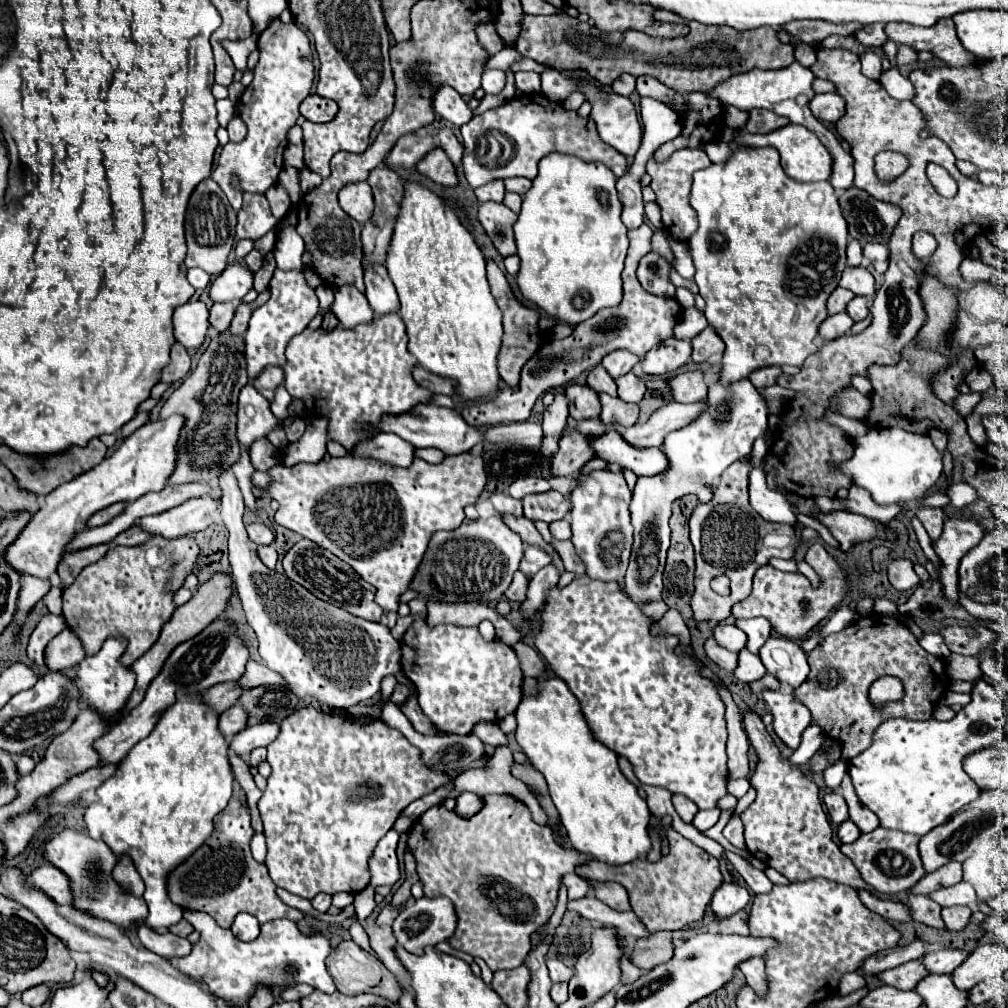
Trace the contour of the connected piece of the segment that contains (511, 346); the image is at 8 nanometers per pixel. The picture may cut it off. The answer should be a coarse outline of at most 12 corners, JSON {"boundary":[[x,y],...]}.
{"boundary":[[493,260],[491,294],[503,312],[499,374],[511,388],[543,340],[539,314],[519,304]]}

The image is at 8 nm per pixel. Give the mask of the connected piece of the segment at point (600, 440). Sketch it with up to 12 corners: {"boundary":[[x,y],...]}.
{"boundary":[[615,430],[589,436],[611,470],[657,476],[669,470],[661,448],[633,446]]}

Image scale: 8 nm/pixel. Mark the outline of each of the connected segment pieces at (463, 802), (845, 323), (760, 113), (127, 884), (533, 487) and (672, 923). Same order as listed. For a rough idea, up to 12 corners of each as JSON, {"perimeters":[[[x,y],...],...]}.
{"perimeters":[[[461,792],[455,798],[459,816],[477,814],[483,800],[473,792]],[[847,312],[829,316],[819,326],[823,340],[849,332],[853,320]],[[769,110],[749,112],[745,130],[753,134],[773,132],[785,124]],[[129,856],[119,858],[113,880],[129,894],[145,890]],[[523,476],[507,494],[521,500],[533,492],[551,490],[545,478]],[[661,830],[671,852],[655,864],[575,872],[589,882],[619,882],[649,932],[701,920],[723,884],[717,858]]]}

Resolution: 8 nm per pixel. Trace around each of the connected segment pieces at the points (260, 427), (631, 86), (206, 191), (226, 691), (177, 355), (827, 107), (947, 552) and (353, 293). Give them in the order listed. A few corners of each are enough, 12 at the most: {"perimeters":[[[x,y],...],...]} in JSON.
{"perimeters":[[[251,384],[239,394],[237,438],[251,446],[281,426]],[[631,74],[619,76],[611,90],[621,96],[631,96],[635,78]],[[203,180],[191,194],[187,268],[221,274],[237,212]],[[237,682],[211,686],[201,698],[215,712],[231,708],[243,690]],[[175,342],[171,362],[161,370],[159,382],[177,382],[187,376],[191,358]],[[815,94],[809,106],[823,122],[837,122],[845,114],[839,94]],[[951,516],[933,542],[943,596],[959,602],[957,568],[983,538],[977,520]],[[355,286],[335,290],[331,312],[345,330],[375,318]]]}

